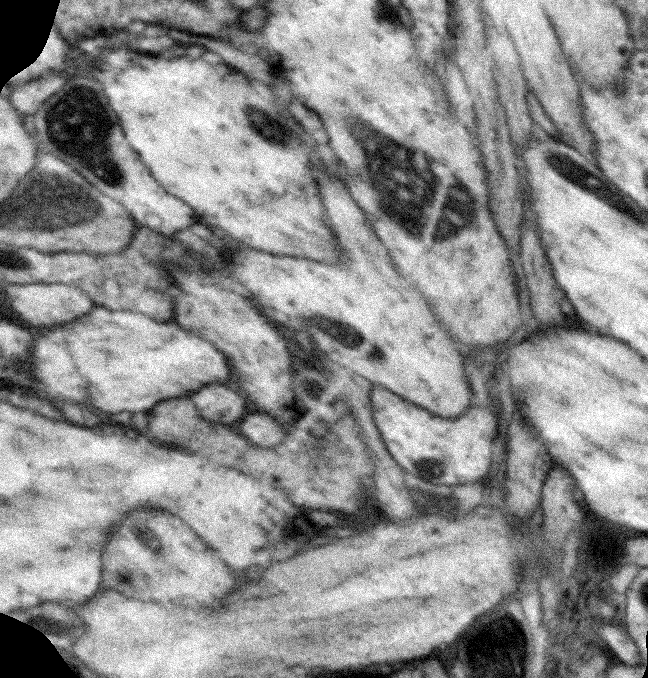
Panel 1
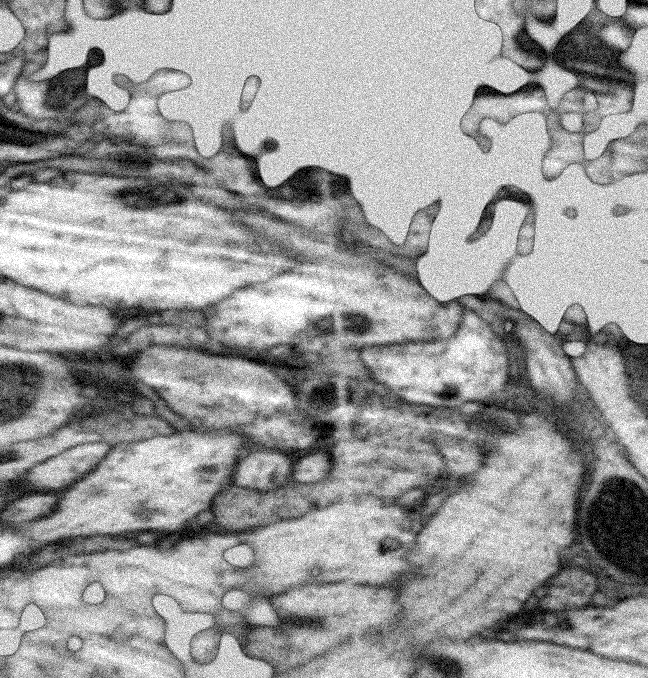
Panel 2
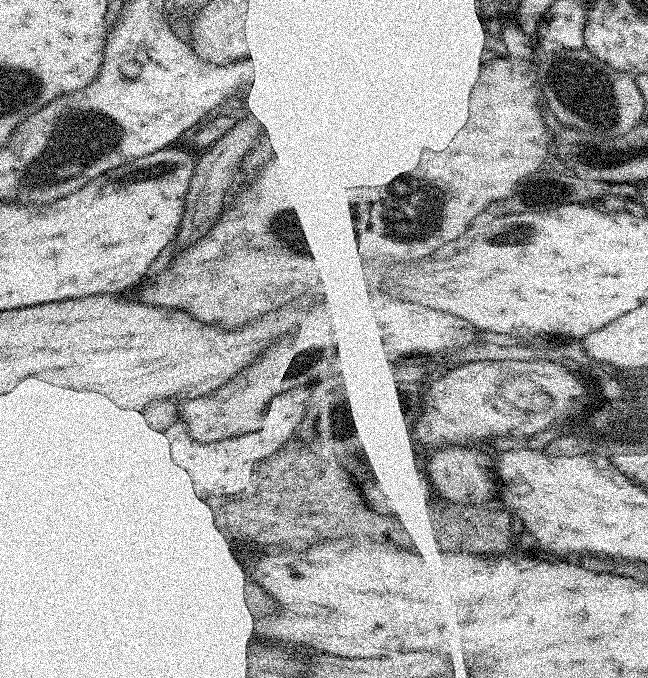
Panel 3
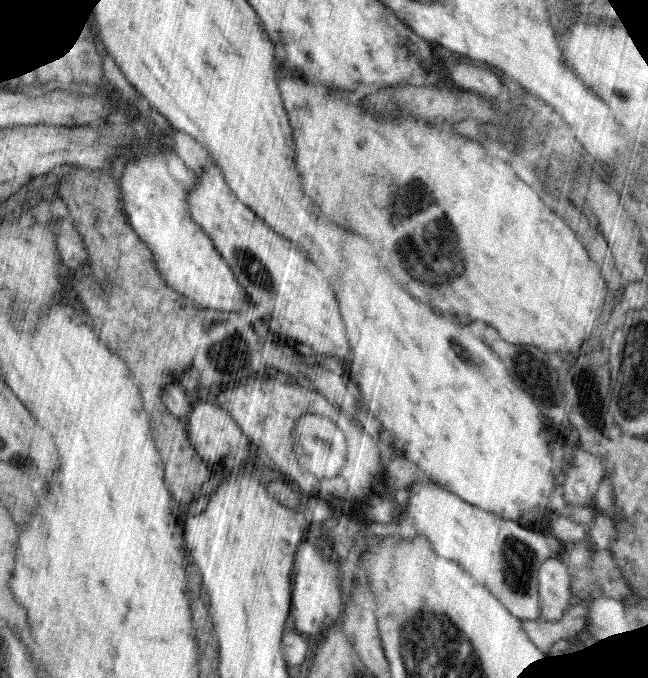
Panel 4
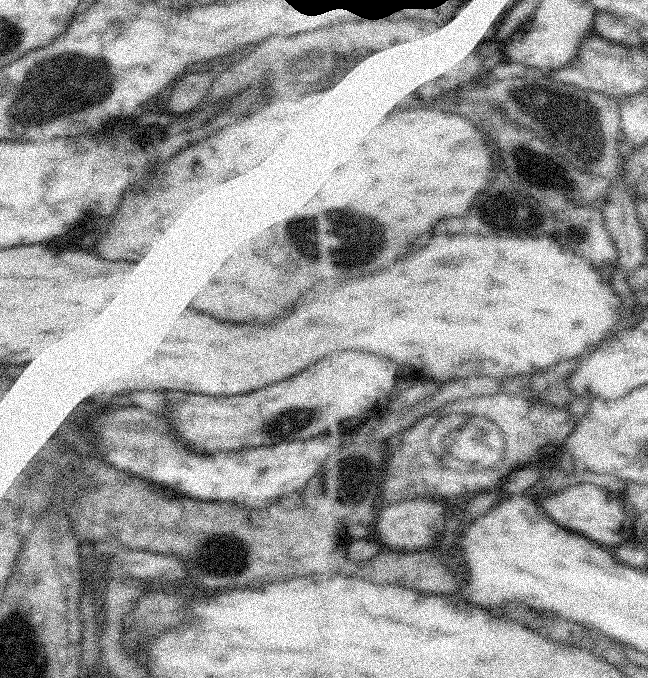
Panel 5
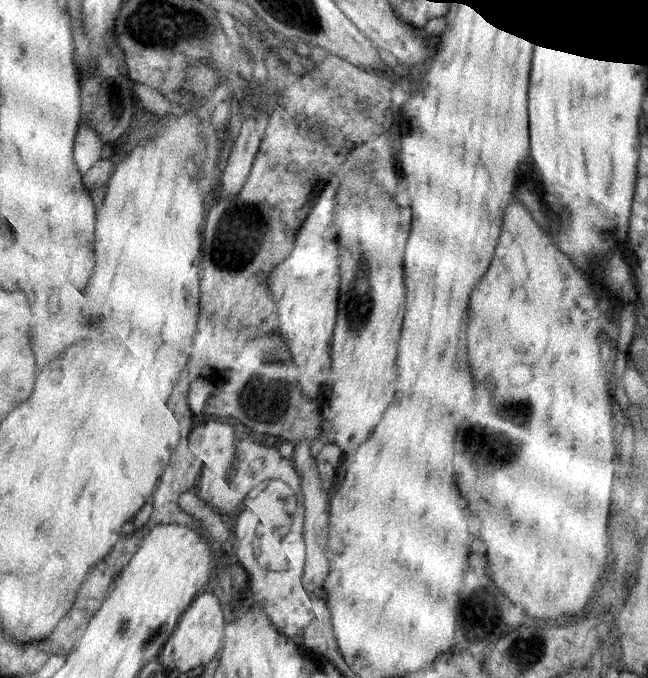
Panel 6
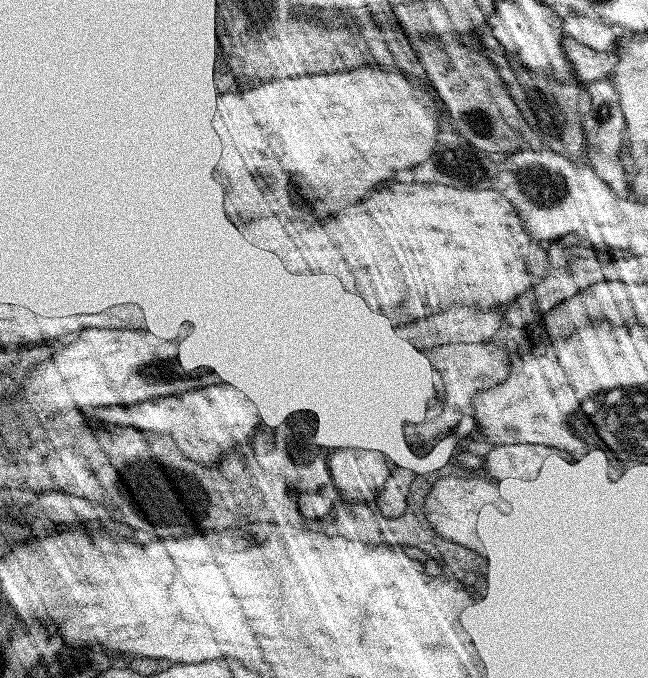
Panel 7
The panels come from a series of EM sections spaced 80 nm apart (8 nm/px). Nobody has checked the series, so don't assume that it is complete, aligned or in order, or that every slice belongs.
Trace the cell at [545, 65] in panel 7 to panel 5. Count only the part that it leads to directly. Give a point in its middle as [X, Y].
[547, 42]

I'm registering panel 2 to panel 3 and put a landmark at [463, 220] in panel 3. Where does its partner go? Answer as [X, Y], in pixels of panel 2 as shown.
[229, 175]

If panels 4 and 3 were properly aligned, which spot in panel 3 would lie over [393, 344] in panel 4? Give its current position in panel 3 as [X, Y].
[464, 288]

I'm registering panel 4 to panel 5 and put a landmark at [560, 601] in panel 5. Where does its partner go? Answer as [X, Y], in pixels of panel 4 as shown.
[223, 610]

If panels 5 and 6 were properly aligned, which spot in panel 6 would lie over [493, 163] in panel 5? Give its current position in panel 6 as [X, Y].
[529, 625]

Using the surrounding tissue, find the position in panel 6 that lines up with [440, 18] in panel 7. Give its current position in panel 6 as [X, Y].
[639, 640]

